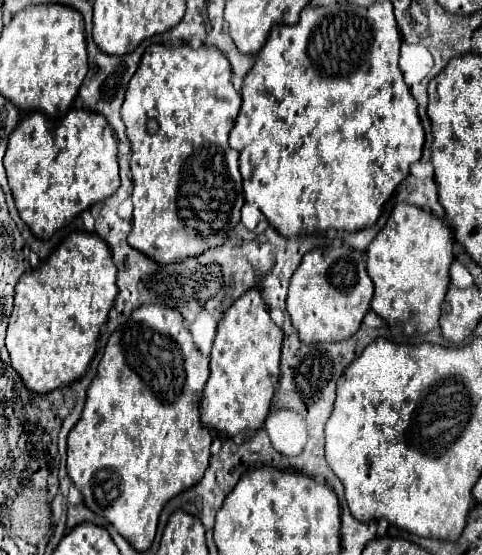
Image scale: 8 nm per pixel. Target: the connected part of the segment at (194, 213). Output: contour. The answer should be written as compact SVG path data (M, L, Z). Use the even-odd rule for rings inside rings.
M151 45L145 49L143 59L139 63L137 75L131 79L129 89L127 89L127 97L125 103L121 107L121 115L123 121L127 125L127 137L131 141L131 173L133 173L133 219L131 219L131 233L129 233L129 245L135 247L137 251L141 251L143 255L147 255L149 259L153 259L155 263L177 263L183 261L187 257L195 257L201 255L203 251L223 245L229 239L229 231L233 231L239 225L239 217L241 217L241 207L245 203L243 197L243 187L241 187L241 173L237 169L237 151L229 147L227 143L227 135L239 115L239 107L241 107L241 95L235 91L233 83L231 83L231 65L229 59L217 51L217 47L199 47L199 49L191 49L189 45L179 45L179 47L165 47L165 45ZM147 119L155 119L159 123L159 129L151 135L147 133Z

